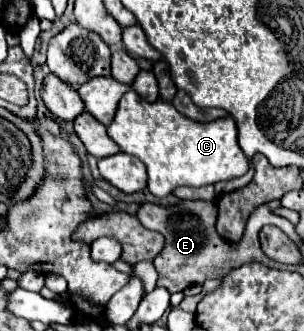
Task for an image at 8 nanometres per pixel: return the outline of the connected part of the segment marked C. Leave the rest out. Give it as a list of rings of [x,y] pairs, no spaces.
[[[130,90],[122,96],[108,134],[122,152],[134,154],[146,164],[148,190],[158,198],[168,196],[178,186],[208,186],[248,172],[248,158],[238,146],[236,122],[230,116],[206,124],[194,122],[180,114],[172,102],[148,102]]]

